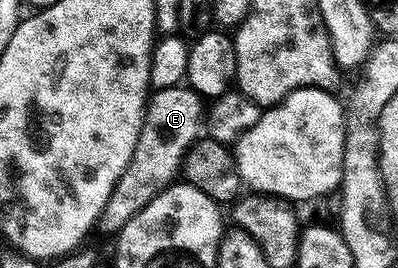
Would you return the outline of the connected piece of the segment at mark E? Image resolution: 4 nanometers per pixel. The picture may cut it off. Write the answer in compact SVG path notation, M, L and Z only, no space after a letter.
M188 86L158 88L148 97L145 106L145 121L141 127L139 142L135 142L135 154L131 158L131 162L127 162L127 170L123 170L115 190L111 190L111 198L107 202L103 213L103 225L105 224L105 228L110 234L120 232L121 227L132 216L139 214L139 210L143 210L143 206L147 206L147 202L151 202L151 198L155 198L163 189L168 188L170 184L178 179L186 154L189 153L190 148L197 143L202 135L203 117L206 112L207 108L202 97L198 96Z

